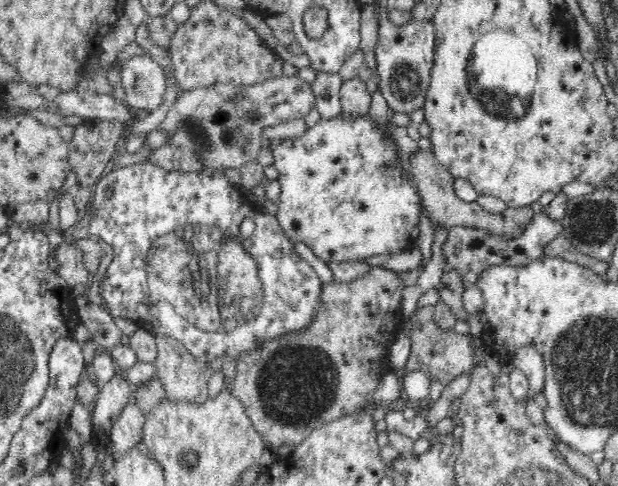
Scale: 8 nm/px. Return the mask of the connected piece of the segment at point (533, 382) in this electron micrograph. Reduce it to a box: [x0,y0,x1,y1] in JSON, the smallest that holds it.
[512,346,545,399]

